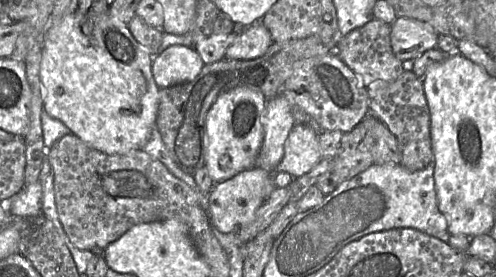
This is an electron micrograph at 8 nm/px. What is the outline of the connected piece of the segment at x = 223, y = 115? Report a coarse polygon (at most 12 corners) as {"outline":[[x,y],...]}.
{"outline":[[237,87],[205,122],[214,184],[256,166],[267,99]]}

